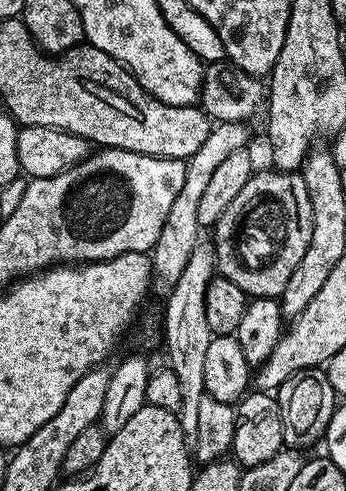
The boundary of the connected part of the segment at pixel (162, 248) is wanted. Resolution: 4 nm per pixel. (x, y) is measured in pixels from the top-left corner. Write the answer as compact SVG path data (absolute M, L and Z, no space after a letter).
M217 122L212 125L207 134L207 142L195 150L195 154L185 161L185 177L183 178L183 190L179 190L171 210L167 210L167 222L163 222L163 230L159 230L159 238L151 249L151 259L156 279L161 280L162 289L168 290L179 282L179 274L183 274L183 266L187 266L187 258L191 258L193 249L198 247L197 232L202 231L199 222L199 201L207 185L211 183L211 177L220 164L230 154L242 151L249 140L249 127L245 122Z

